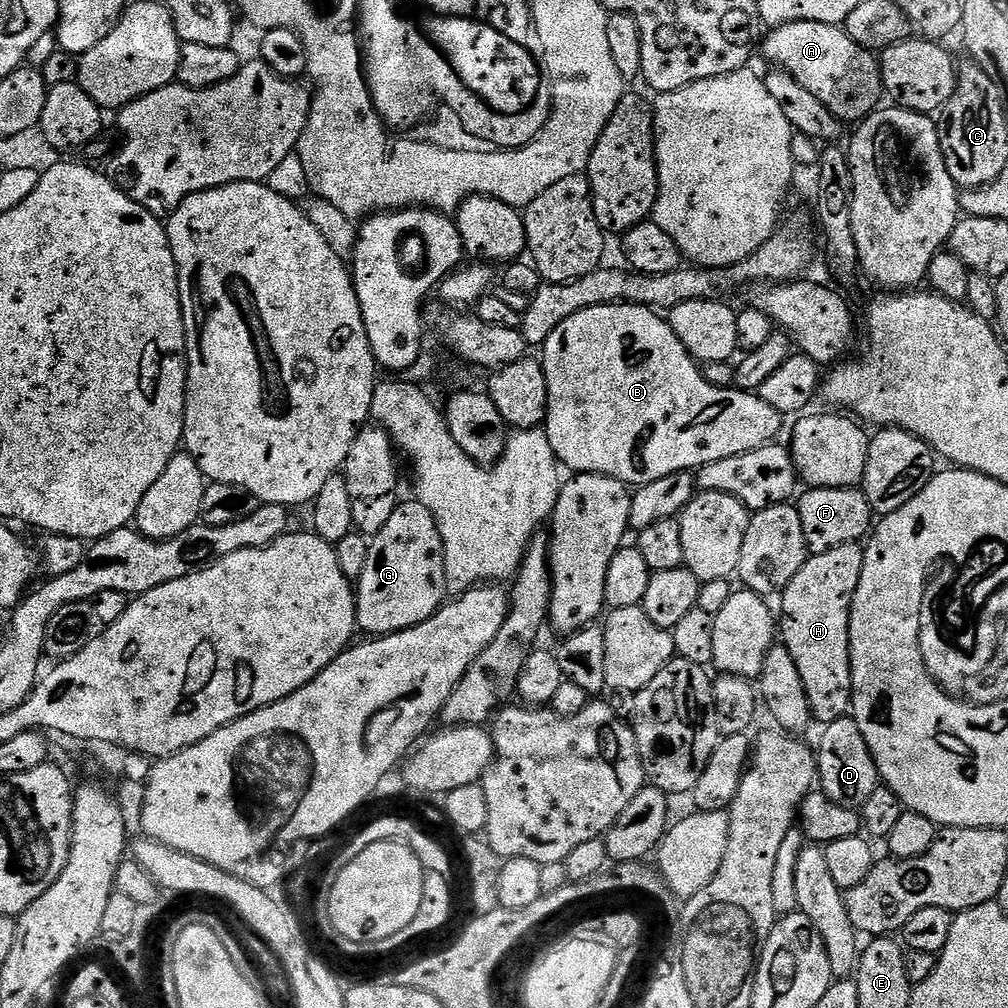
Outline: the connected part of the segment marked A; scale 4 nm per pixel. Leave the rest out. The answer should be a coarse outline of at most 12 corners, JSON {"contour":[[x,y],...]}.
{"contour":[[777,24],[769,65],[841,122],[877,111],[879,59],[839,24]]}

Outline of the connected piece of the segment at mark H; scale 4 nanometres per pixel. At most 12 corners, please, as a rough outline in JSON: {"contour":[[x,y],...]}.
{"contour":[[864,548],[809,555],[779,639],[813,721],[849,715],[848,631]]}

